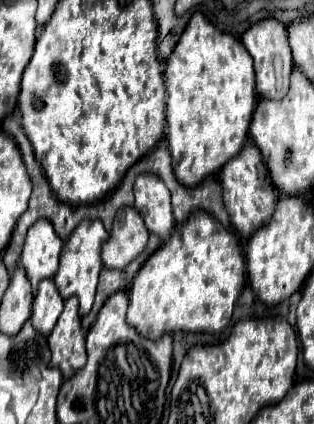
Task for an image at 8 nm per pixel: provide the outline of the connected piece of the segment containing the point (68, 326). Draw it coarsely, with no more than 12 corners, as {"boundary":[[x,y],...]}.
{"boundary":[[75,298],[49,336],[51,366],[65,380],[85,364]]}

